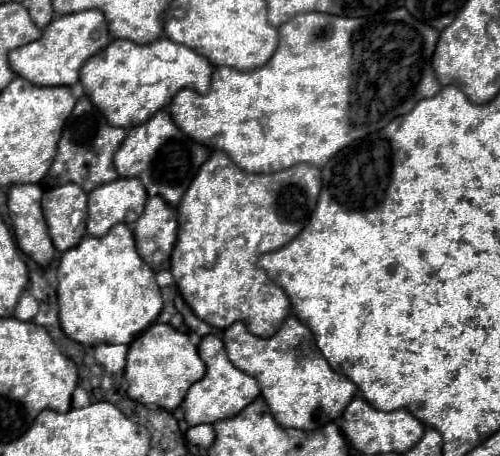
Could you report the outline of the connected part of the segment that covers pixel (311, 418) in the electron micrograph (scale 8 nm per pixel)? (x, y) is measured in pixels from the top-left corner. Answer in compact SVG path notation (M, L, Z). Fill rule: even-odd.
M288 316L284 326L270 338L254 336L242 322L236 322L224 330L224 346L230 362L258 380L264 400L268 402L276 422L284 428L316 430L326 426L344 412L344 406L352 402L358 390L350 378L336 374L328 366L316 348L310 328L296 316Z

